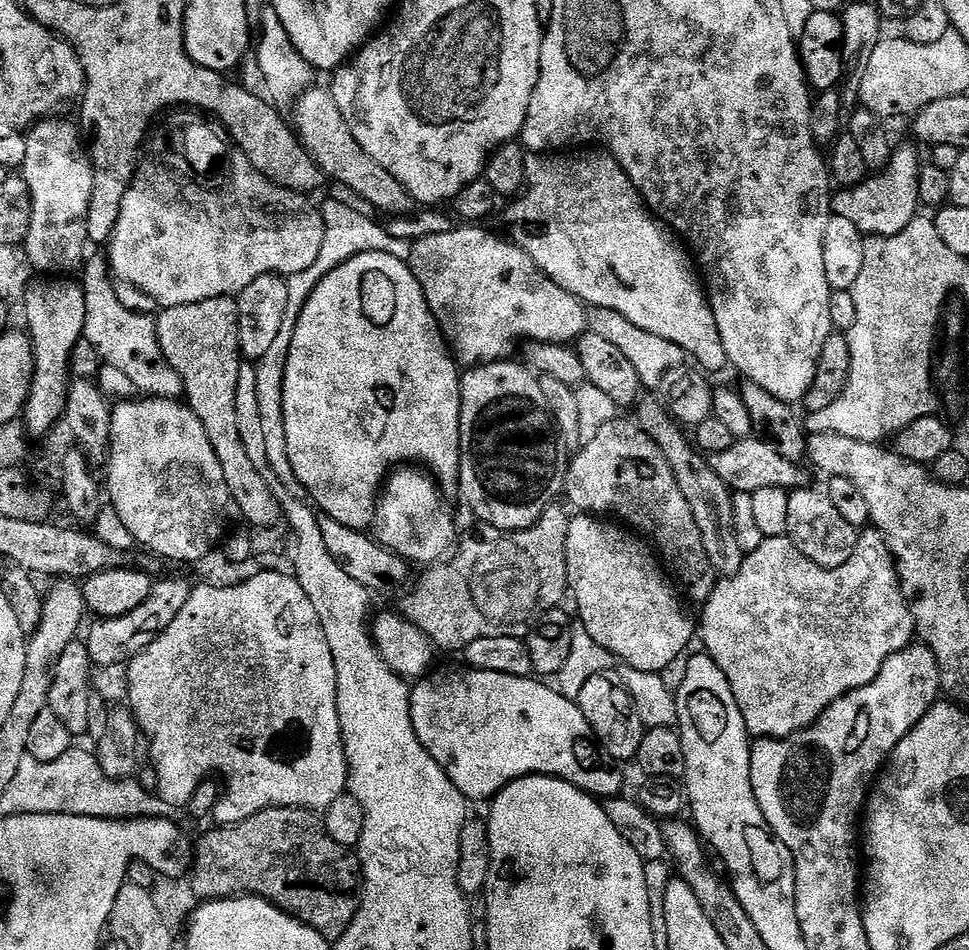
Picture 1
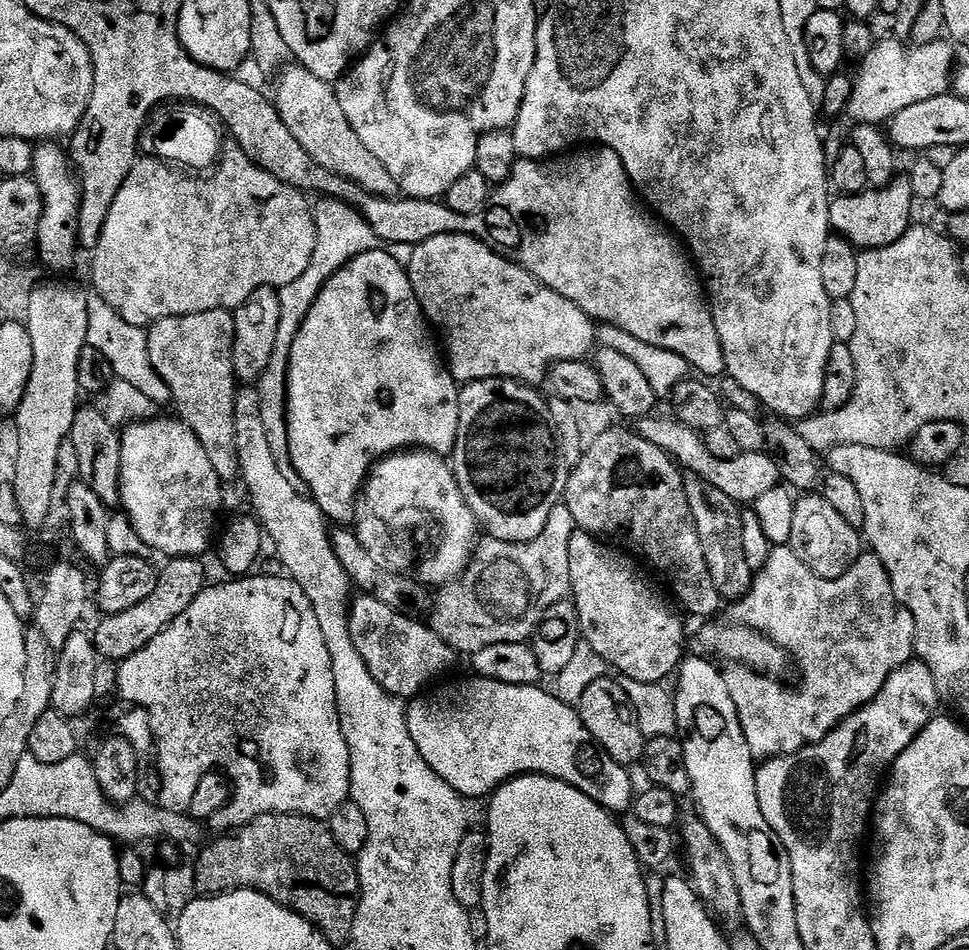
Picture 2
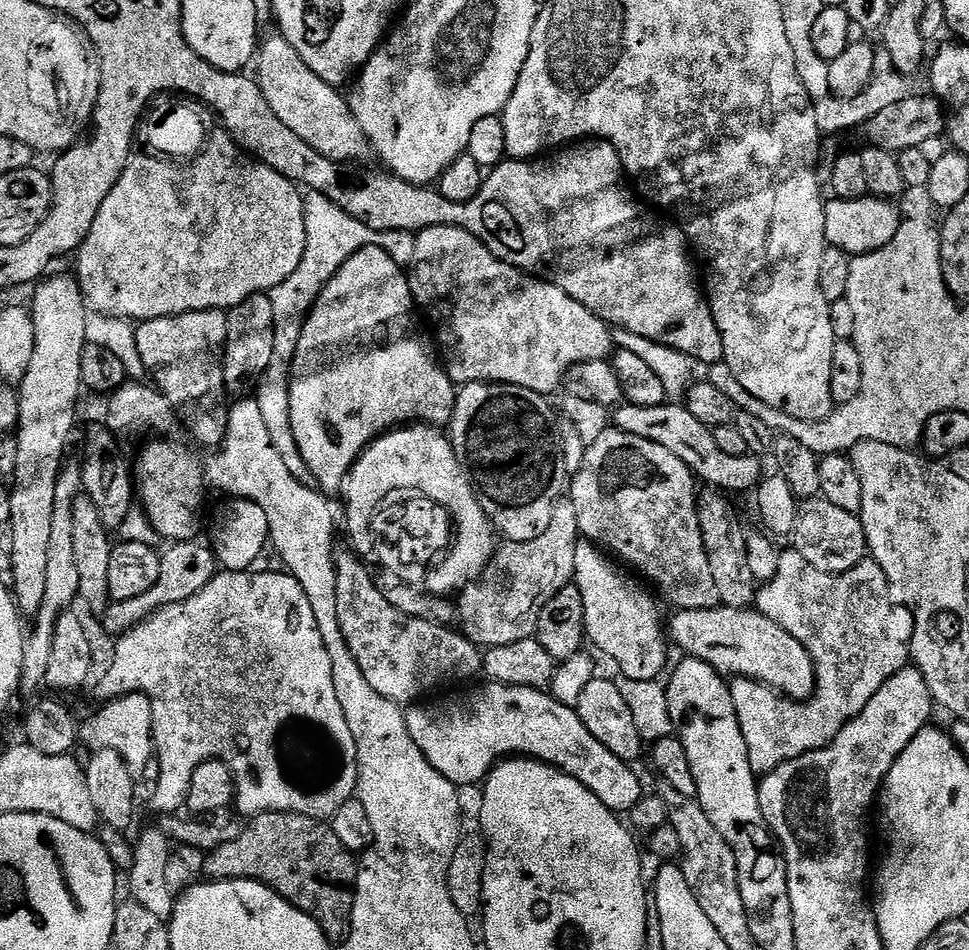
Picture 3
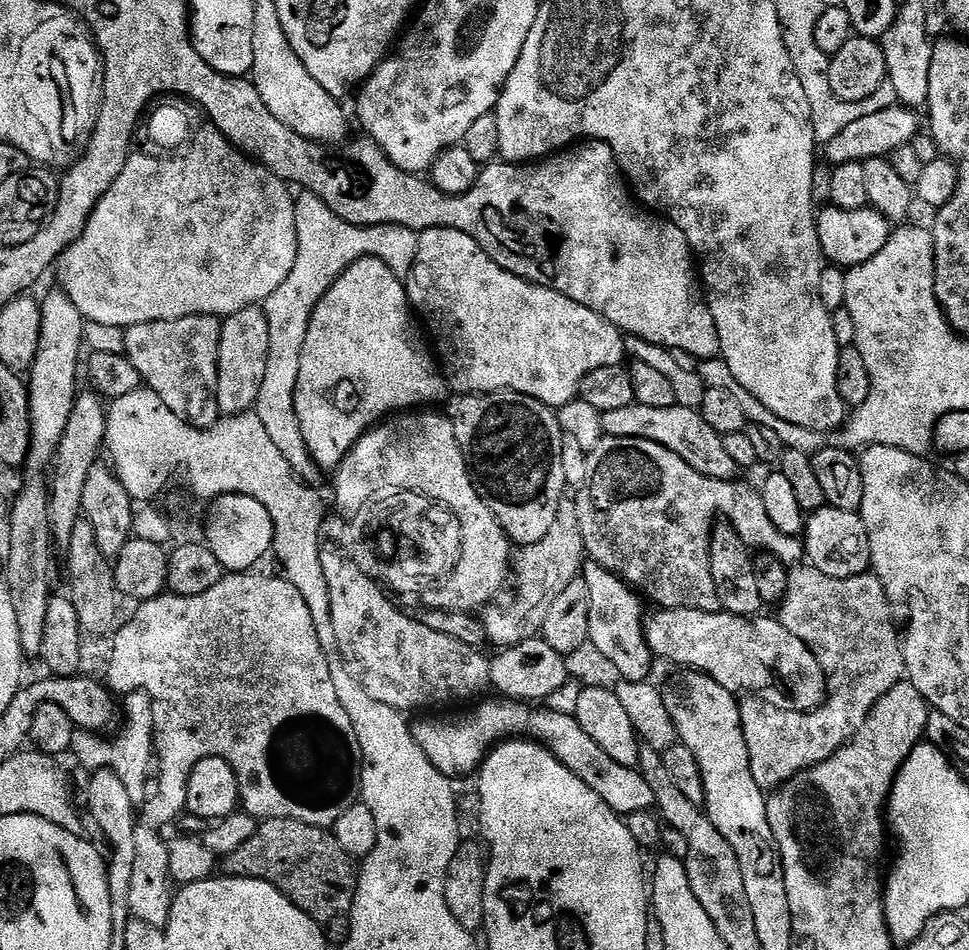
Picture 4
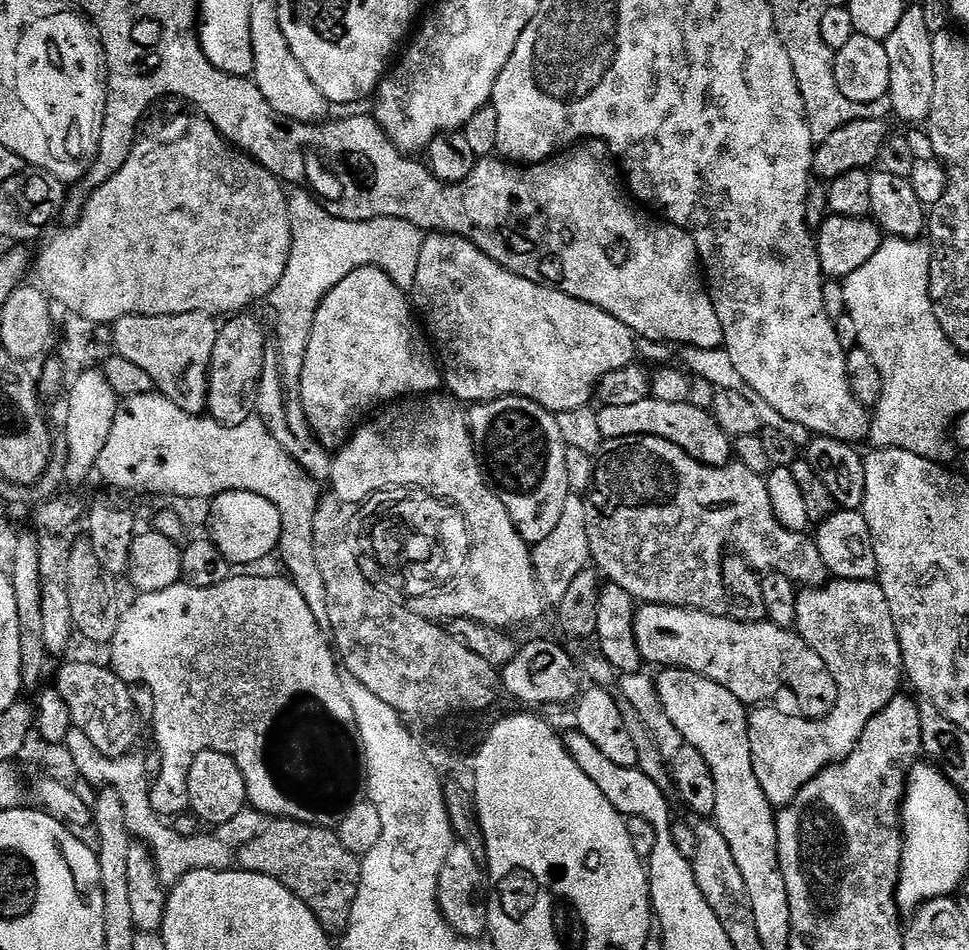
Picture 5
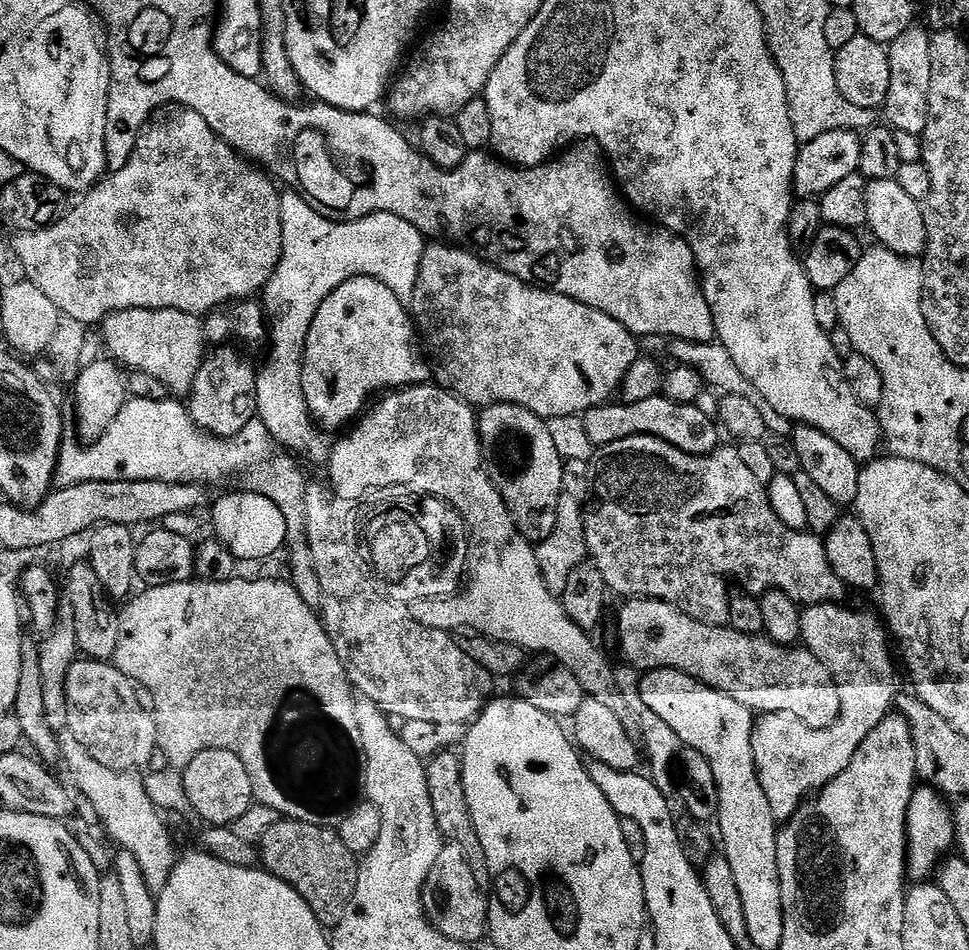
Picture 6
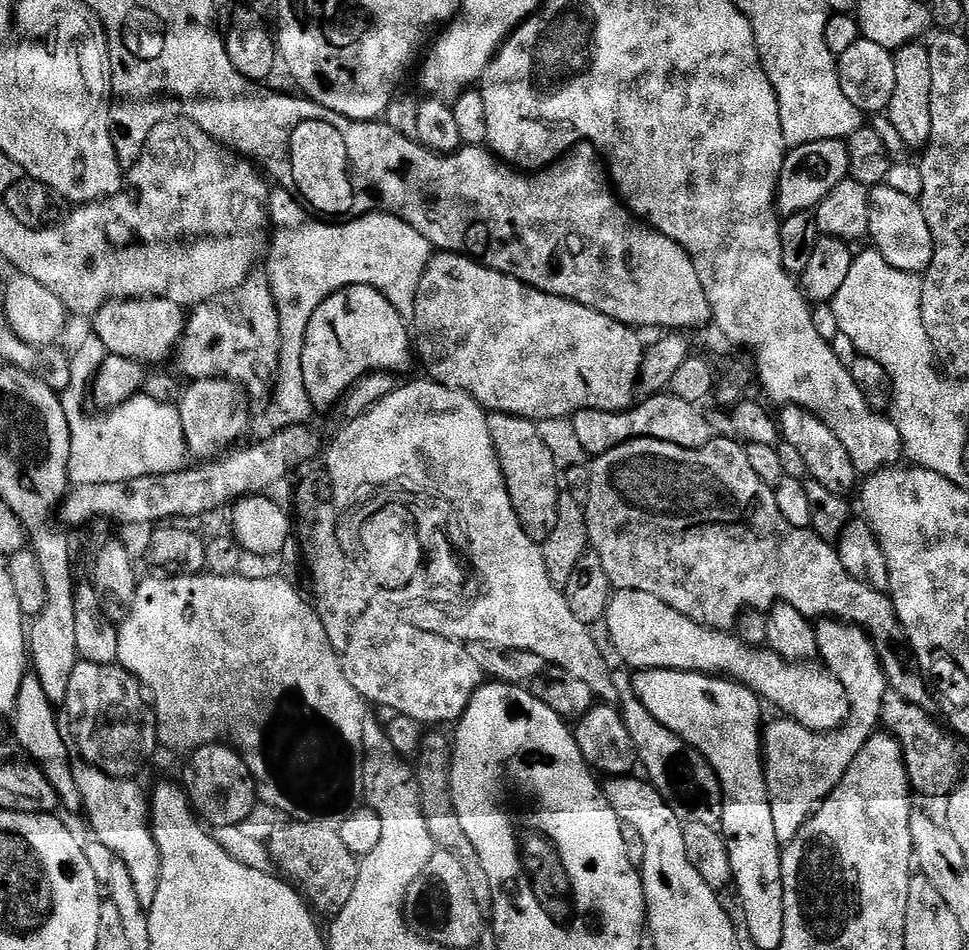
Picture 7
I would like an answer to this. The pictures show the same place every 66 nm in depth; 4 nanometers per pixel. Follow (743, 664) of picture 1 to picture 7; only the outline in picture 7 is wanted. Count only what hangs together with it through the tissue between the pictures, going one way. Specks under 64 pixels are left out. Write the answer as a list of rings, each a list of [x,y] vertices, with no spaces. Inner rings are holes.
[[[821,619],[815,625],[816,650],[823,667],[828,668],[836,677],[838,682],[846,690],[846,698],[850,702],[850,714],[848,721],[833,732],[811,732],[791,718],[779,718],[772,725],[765,727],[762,732],[762,755],[764,757],[764,777],[768,787],[768,801],[770,802],[770,814],[776,820],[774,834],[778,834],[778,842],[781,846],[788,844],[806,826],[806,822],[818,810],[818,806],[829,794],[836,789],[838,782],[850,770],[850,762],[858,758],[858,750],[866,746],[866,742],[877,731],[880,724],[880,711],[882,702],[888,693],[888,679],[884,673],[883,666],[872,645],[868,633],[862,631],[856,624],[845,624],[843,620]]]

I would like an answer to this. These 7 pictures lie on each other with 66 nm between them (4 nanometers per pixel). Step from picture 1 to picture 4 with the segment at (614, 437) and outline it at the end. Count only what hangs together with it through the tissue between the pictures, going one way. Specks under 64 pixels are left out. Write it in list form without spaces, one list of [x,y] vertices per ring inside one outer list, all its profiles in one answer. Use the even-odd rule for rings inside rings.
[[[605,436],[588,456],[588,480],[578,492],[578,522],[582,526],[587,559],[625,580],[645,601],[653,600],[657,609],[689,608],[719,612],[718,590],[714,586],[714,574],[710,574],[712,529],[716,527],[718,518],[738,521],[740,537],[749,549],[777,556],[786,566],[799,565],[805,559],[803,539],[782,534],[782,530],[770,522],[759,487],[751,488],[744,484],[739,488],[738,485],[736,480],[715,480],[706,478],[706,474],[698,474],[694,466],[682,462],[678,454],[666,450],[666,446],[658,446],[658,442],[650,442],[646,438]]]

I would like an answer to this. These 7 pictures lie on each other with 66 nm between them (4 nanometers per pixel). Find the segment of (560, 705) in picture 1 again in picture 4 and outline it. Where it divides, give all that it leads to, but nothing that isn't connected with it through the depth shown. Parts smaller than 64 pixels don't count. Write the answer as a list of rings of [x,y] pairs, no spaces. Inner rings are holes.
[[[495,698],[480,704],[476,712],[468,712],[465,716],[432,716],[429,720],[415,721],[412,733],[422,746],[422,754],[434,762],[434,766],[443,775],[457,778],[463,772],[475,773],[484,763],[485,756],[492,751],[497,742],[509,738],[535,738],[545,748],[549,748],[590,790],[594,790],[614,811],[621,814],[649,810],[655,805],[654,793],[649,783],[643,778],[643,772],[635,768],[621,766],[614,762],[586,730],[576,721],[575,715],[567,716],[555,712],[547,706],[533,707],[531,703],[522,700]],[[532,708],[536,708],[532,712]]]

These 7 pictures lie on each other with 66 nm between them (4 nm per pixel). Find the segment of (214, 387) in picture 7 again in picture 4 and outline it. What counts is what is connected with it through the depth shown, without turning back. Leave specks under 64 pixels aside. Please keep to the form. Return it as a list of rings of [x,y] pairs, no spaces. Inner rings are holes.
[[[253,306],[238,310],[238,314],[223,317],[218,346],[218,406],[225,417],[251,412],[256,407],[258,390],[262,390],[262,378],[266,378],[266,358],[270,358],[270,322],[266,322],[263,307]]]

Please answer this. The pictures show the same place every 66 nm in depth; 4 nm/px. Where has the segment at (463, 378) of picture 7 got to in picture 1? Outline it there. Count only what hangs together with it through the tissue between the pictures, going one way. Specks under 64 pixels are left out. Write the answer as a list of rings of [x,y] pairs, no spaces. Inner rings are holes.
[[[454,226],[448,232],[423,236],[415,241],[406,260],[414,278],[418,278],[418,286],[422,286],[422,294],[426,294],[426,302],[456,357],[457,365],[465,369],[509,359],[516,343],[517,348],[521,342],[571,345],[588,328],[584,301],[562,290],[562,286],[555,284],[526,250],[501,236],[487,232],[484,226]]]

